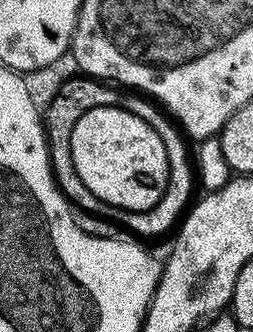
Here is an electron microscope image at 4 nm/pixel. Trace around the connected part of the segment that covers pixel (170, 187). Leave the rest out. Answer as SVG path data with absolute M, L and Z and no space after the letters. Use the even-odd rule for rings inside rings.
M137 97L137 100L131 103L131 109L135 113L135 117L147 121L147 125L151 125L157 130L167 149L169 180L165 186L163 197L159 197L159 201L151 209L124 211L121 207L113 207L110 203L105 203L99 197L95 197L95 193L91 193L91 189L87 189L87 185L83 185L83 181L77 176L77 170L73 167L73 158L71 157L71 145L66 139L61 139L61 135L57 135L57 139L47 140L49 159L57 159L57 167L61 167L61 180L57 182L57 188L74 208L82 207L83 210L90 211L91 214L98 215L101 219L110 219L113 223L122 223L127 230L134 231L137 235L161 235L173 222L174 226L182 218L186 208L190 206L189 194L193 191L193 183L195 187L195 167L191 162L190 148L189 151L185 148L186 136L179 130L178 124L160 106L154 105L148 98Z

